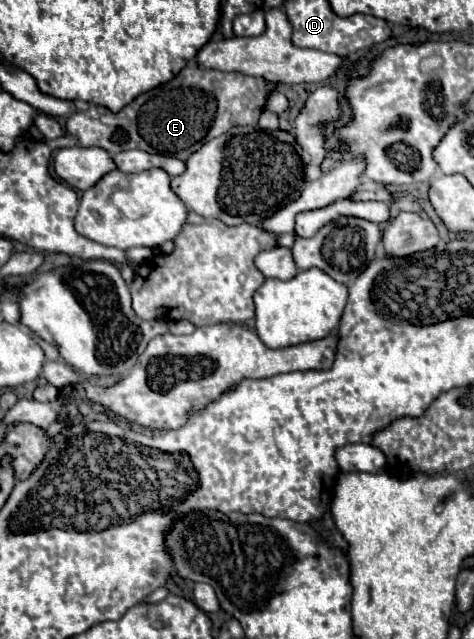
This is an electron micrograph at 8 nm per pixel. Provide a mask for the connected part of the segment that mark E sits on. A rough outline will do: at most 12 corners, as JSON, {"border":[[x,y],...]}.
{"border":[[208,70],[118,114],[72,114],[66,132],[110,154],[186,160],[232,126],[256,126],[278,84]]}

